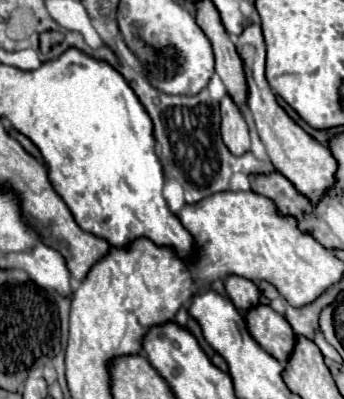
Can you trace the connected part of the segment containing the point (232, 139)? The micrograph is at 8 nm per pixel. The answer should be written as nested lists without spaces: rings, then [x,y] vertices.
[[[224,95],[224,99],[220,101],[220,115],[222,115],[220,133],[226,147],[234,155],[250,151],[250,127],[242,115],[242,109],[232,101],[230,95]]]

